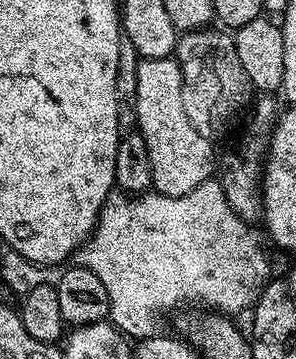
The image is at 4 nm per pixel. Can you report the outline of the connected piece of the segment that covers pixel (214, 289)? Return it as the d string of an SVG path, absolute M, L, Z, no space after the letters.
M208 179L189 195L176 197L154 191L138 195L115 191L101 207L95 232L75 250L73 261L78 268L93 271L104 283L109 296L108 320L111 324L124 336L140 341L156 336L160 332L160 316L181 302L198 300L208 310L236 315L258 300L272 273L259 246L259 237L251 228L233 207L229 207L229 199L225 199L218 179Z

